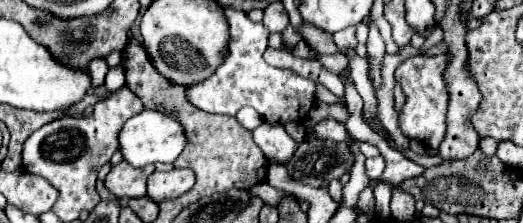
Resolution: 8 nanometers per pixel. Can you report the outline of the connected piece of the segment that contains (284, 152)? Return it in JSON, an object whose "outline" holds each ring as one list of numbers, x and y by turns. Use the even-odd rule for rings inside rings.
{"outline":[[266,123,254,129,254,143,262,149,264,157,270,163,282,165,294,155,298,147,298,143,286,133,282,125,266,125]]}

